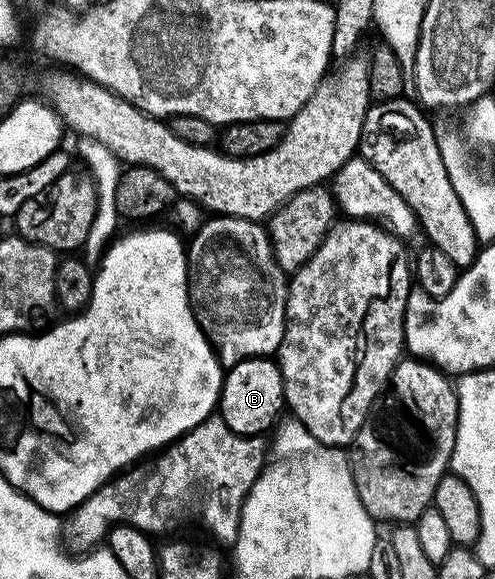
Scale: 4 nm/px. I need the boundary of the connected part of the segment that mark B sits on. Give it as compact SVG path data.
M268 357L248 358L224 373L218 399L219 416L236 434L249 437L262 435L263 430L276 423L275 418L284 406L284 382L276 361Z

